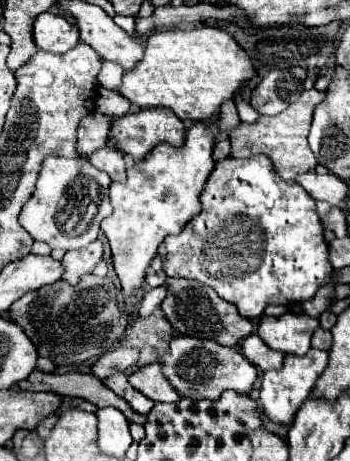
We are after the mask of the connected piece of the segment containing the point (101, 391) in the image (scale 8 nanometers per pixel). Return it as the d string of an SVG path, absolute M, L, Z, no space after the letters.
M34 370L26 380L18 384L22 390L32 390L32 392L56 392L62 396L76 396L92 402L98 408L104 406L114 406L118 408L130 422L144 424L146 416L140 416L130 410L128 402L124 402L120 396L112 394L98 378L92 374L80 374L80 372L66 372L66 374L48 374Z

